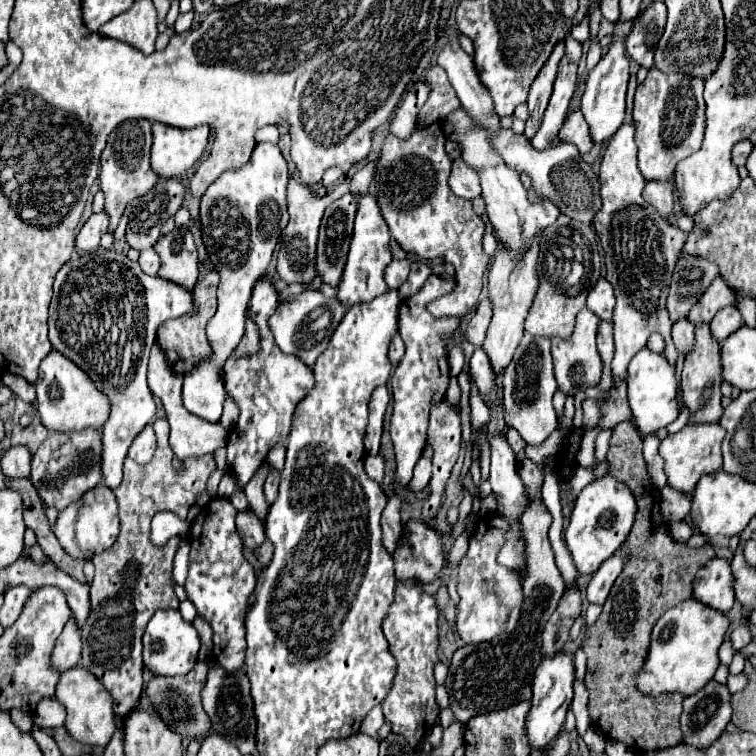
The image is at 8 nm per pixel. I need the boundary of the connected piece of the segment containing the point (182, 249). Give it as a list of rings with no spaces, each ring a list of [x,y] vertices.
[[[188,226],[174,228],[170,234],[160,236],[160,240],[152,248],[156,250],[156,254],[160,256],[160,262],[162,262],[162,266],[158,270],[158,276],[192,290],[196,280],[198,280],[198,252],[196,252],[196,244],[192,240],[192,232],[188,230]]]

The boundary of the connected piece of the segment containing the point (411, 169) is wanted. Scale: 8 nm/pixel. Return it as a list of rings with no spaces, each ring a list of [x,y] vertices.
[[[438,122],[430,124],[428,128],[418,128],[408,140],[400,140],[388,134],[378,160],[378,174],[370,184],[370,192],[378,192],[378,204],[392,232],[392,238],[406,252],[416,254],[418,260],[428,260],[432,250],[444,250],[442,258],[454,264],[456,286],[448,296],[434,302],[430,312],[434,316],[456,316],[462,324],[478,302],[482,290],[482,274],[490,258],[482,250],[484,224],[472,210],[472,202],[458,198],[448,186],[452,158],[444,146],[446,136],[442,134]]]

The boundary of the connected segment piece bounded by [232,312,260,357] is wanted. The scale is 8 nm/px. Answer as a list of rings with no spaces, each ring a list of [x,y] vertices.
[[[246,312],[246,334],[232,354],[235,357],[252,356],[258,352],[260,352],[260,330],[258,330],[256,322],[250,318],[250,312]]]

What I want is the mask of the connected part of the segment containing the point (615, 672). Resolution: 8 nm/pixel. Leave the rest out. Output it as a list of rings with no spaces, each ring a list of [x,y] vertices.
[[[620,422],[614,428],[606,460],[610,462],[608,474],[624,480],[636,496],[638,512],[636,524],[632,526],[624,548],[620,548],[620,552],[630,554],[630,562],[616,578],[600,618],[582,630],[582,650],[586,654],[584,682],[590,694],[588,712],[592,724],[596,724],[608,740],[624,742],[634,752],[662,750],[682,742],[680,714],[684,696],[678,692],[648,696],[636,688],[634,680],[648,658],[650,634],[656,620],[660,620],[668,608],[692,596],[692,580],[696,572],[716,554],[710,544],[690,548],[688,544],[670,538],[660,514],[660,492],[650,482],[646,462],[642,458],[642,438],[632,422]]]

